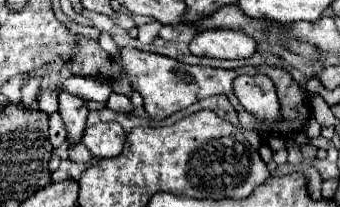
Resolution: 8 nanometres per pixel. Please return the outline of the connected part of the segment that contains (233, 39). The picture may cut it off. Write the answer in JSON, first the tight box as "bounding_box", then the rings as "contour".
{"bounding_box":[190,30,256,60],"contour":[[[208,30],[194,36],[190,52],[194,56],[238,60],[250,58],[256,52],[256,42],[252,38],[244,38],[240,30]]]}

